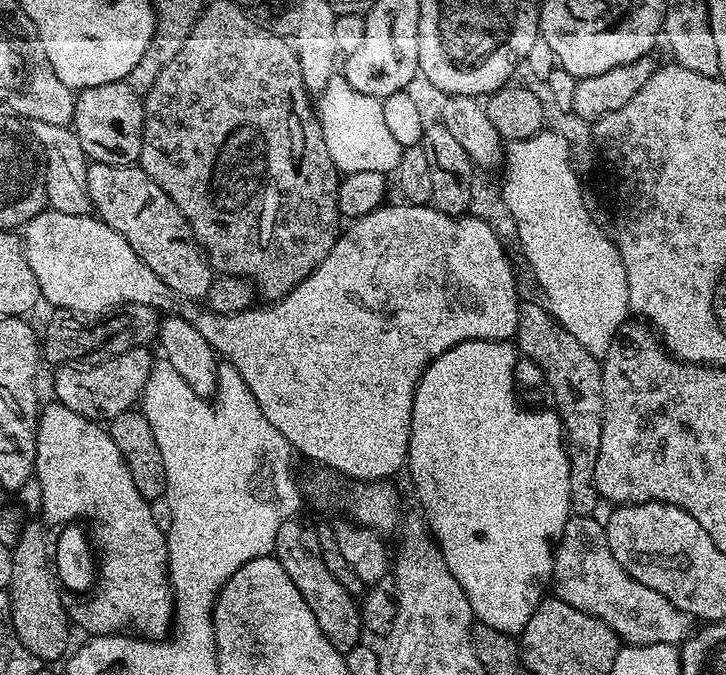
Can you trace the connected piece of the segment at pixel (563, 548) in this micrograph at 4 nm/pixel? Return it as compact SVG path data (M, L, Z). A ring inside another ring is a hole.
M569 515L556 543L552 558L555 599L566 602L594 618L602 618L625 645L683 645L693 635L693 617L680 612L658 590L650 590L635 580L610 554L604 524L592 516Z

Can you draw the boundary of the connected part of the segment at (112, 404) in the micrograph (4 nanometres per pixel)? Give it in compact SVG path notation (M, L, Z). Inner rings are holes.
M135 348L133 352L115 356L112 360L92 362L87 366L61 364L55 369L56 377L52 380L55 399L87 420L110 422L118 414L129 411L135 405L132 403L143 397L154 363L154 356L150 353L148 348Z

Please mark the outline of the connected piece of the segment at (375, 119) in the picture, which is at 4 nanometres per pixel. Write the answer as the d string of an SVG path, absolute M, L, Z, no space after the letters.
M333 74L323 92L319 93L318 119L330 158L341 173L378 170L388 174L398 168L402 149L386 126L381 101L375 96L358 94L342 74Z

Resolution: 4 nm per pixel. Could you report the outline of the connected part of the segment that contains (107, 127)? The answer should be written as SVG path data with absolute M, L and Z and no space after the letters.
M126 82L79 89L71 127L82 142L89 161L97 164L135 165L142 154L144 141L144 102L141 93Z

